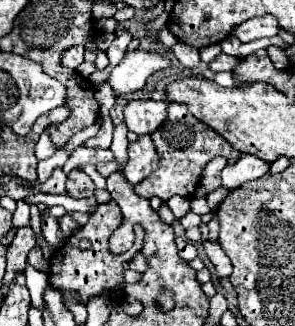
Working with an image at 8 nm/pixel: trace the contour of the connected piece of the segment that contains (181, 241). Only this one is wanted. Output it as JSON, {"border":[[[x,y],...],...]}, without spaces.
{"border":[[[176,237],[176,245],[178,245],[178,255],[182,259],[186,259],[186,261],[192,261],[198,255],[196,247],[188,239],[184,239],[184,237]]]}

